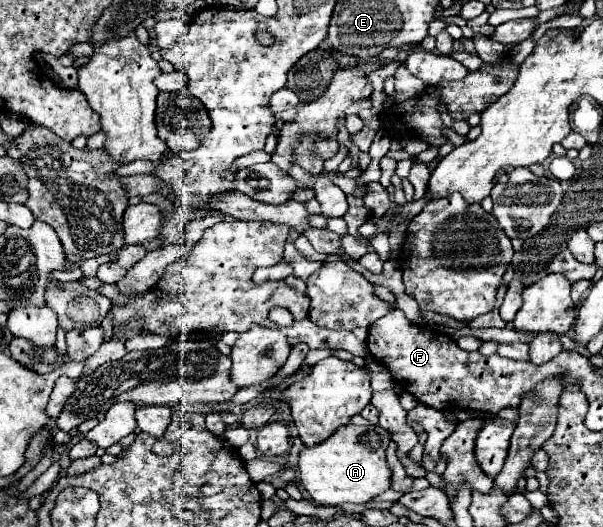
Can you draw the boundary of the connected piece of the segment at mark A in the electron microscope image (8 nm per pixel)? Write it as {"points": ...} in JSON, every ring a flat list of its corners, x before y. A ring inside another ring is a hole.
{"points":[[347,424,323,444,301,450,299,480,311,500,319,506,337,506,345,502,365,504,391,488,391,470,387,468,387,446,389,434,379,424]]}

